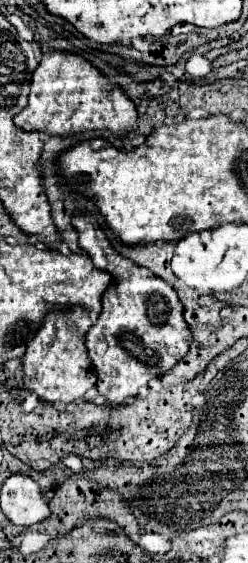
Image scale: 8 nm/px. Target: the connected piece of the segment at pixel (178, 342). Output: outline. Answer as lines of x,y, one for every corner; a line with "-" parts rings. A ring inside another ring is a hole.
88,214
72,218
78,230
80,248
84,248
96,268
116,274
116,284
102,296
102,312
98,322
86,334
88,354
96,368
96,388
108,406
120,406
128,398
138,396
138,390
146,386
152,378
168,372
178,360
188,354
192,344
192,332
182,316
182,304
176,290
162,282
156,274
140,268
132,260
120,256
104,232
98,228
96,220
-
106,342
108,350
104,356
96,354
96,344

